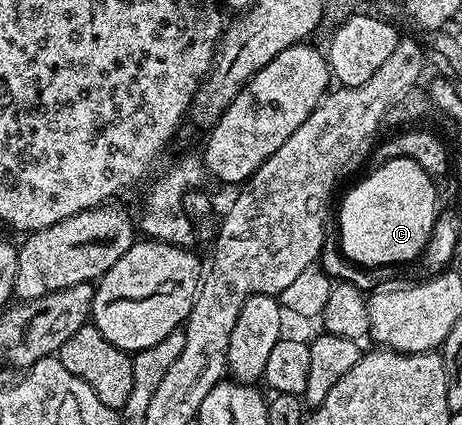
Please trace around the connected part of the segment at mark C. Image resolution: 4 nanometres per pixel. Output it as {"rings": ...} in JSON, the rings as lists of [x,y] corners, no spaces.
{"rings":[[[390,159],[370,173],[337,207],[342,252],[363,269],[418,260],[426,249],[437,214],[436,180],[417,161],[408,159]]]}

